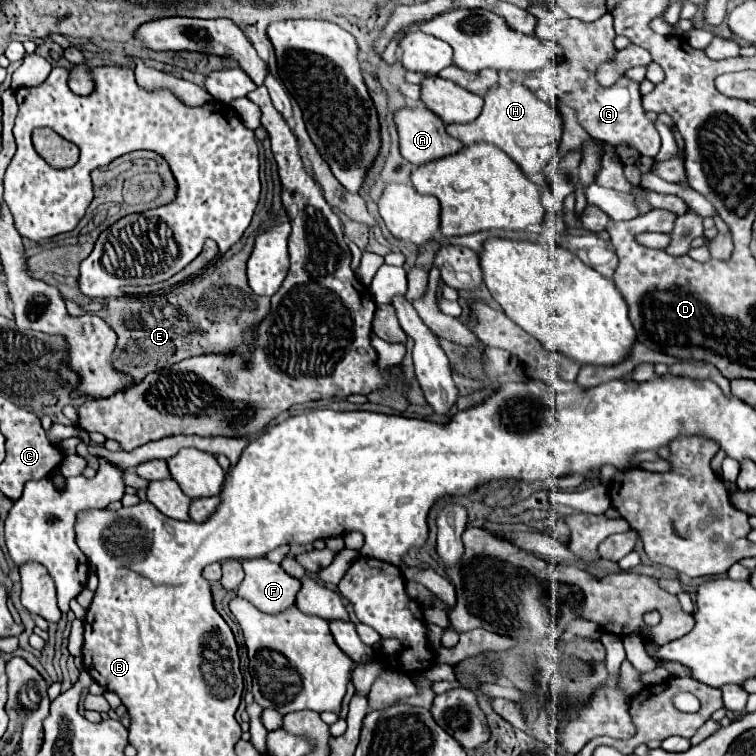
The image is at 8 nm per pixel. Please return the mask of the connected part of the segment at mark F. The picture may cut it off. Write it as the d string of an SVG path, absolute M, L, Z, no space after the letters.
M258 557L258 559L246 559L242 561L242 567L244 567L244 581L240 583L238 587L238 595L246 601L250 601L256 609L260 609L262 613L284 613L288 611L288 607L294 607L296 605L296 595L300 591L300 581L290 577L278 563L270 563L268 559L264 557Z

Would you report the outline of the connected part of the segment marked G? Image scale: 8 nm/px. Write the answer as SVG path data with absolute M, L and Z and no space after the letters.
M606 13L598 21L586 23L580 19L562 19L558 21L556 29L556 43L564 49L564 55L568 57L566 69L568 69L568 79L556 79L552 95L556 95L560 101L564 101L568 107L572 107L578 115L578 123L582 129L608 145L618 145L618 143L628 143L634 149L640 151L640 155L650 155L654 157L660 149L660 135L644 115L644 109L640 105L640 83L628 79L622 75L612 87L602 87L596 81L596 69L602 63L608 63L616 57L616 47L614 47L614 29L612 29L612 15Z

